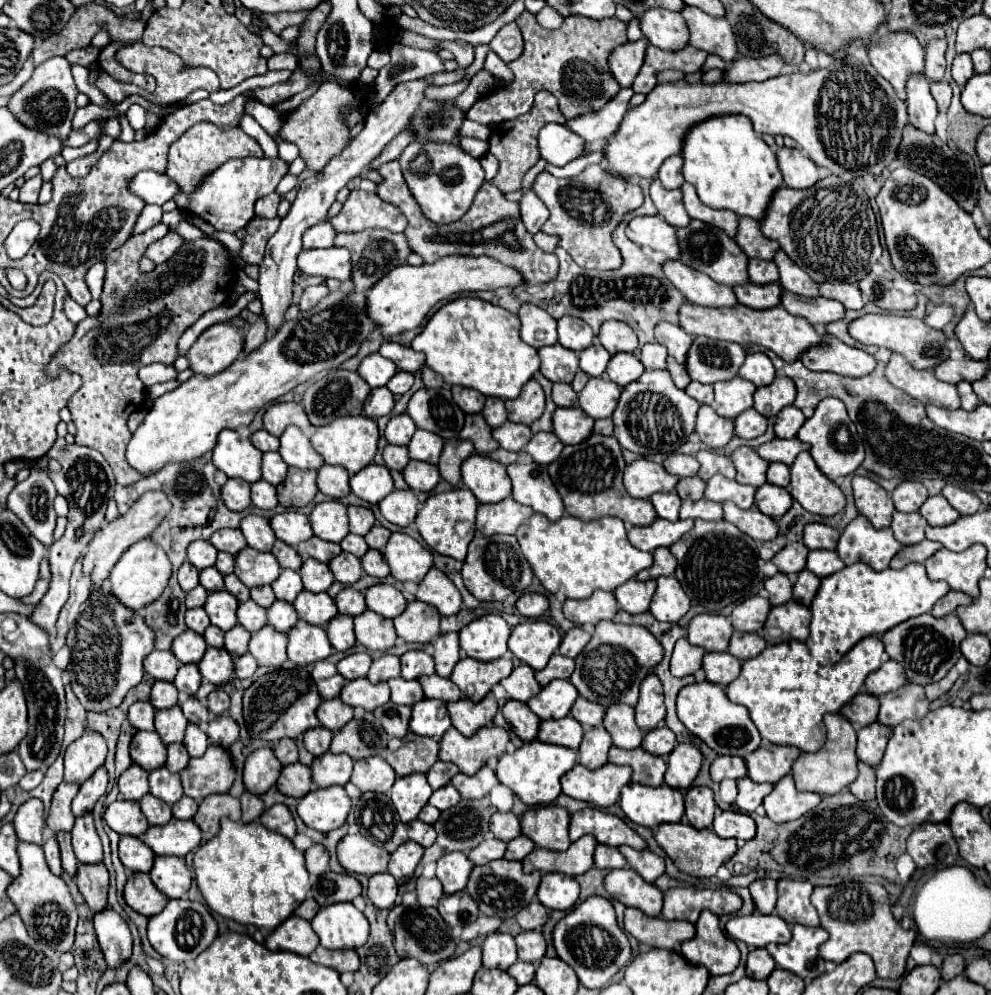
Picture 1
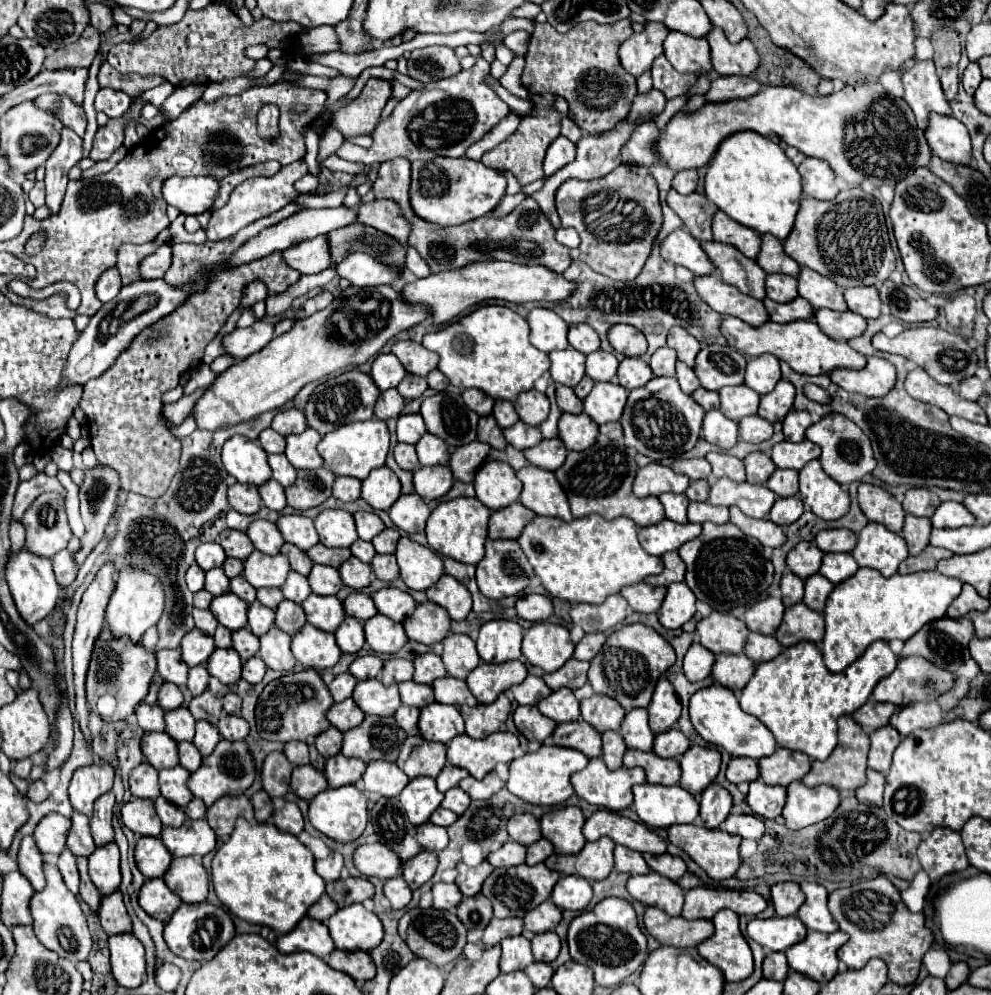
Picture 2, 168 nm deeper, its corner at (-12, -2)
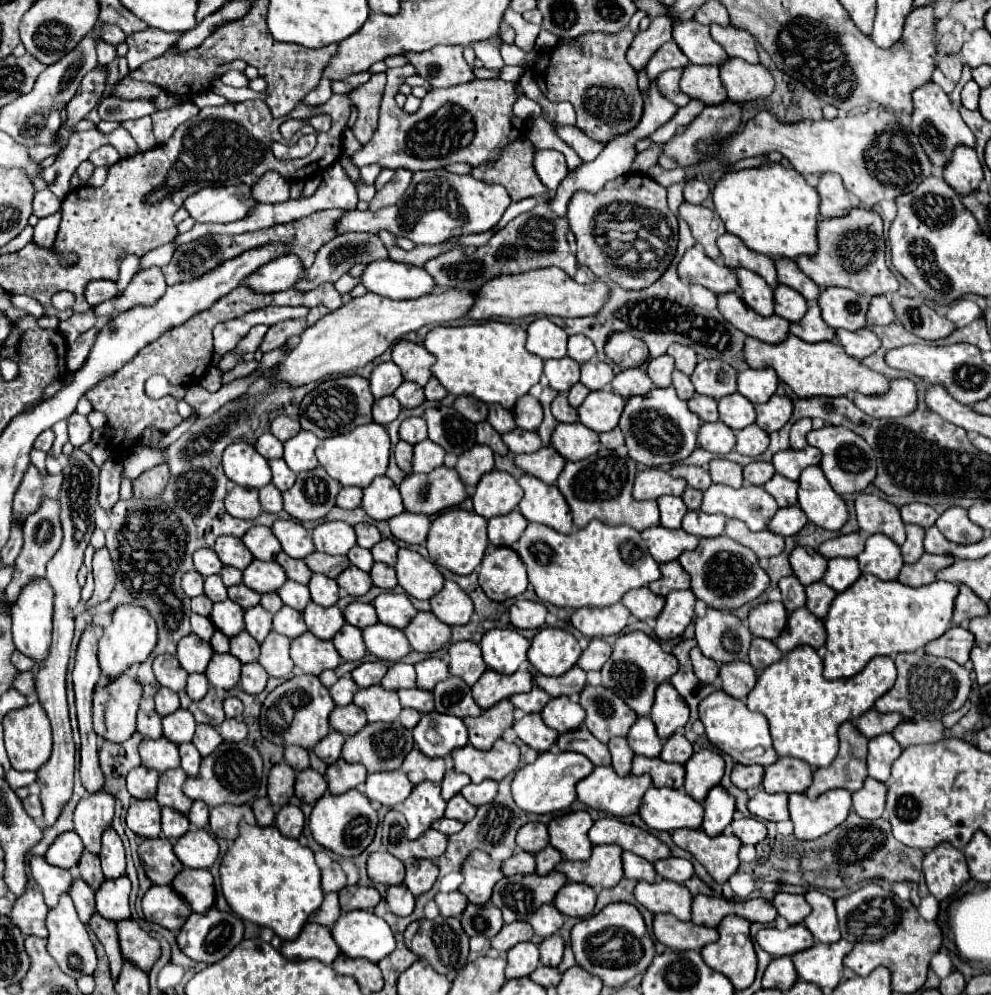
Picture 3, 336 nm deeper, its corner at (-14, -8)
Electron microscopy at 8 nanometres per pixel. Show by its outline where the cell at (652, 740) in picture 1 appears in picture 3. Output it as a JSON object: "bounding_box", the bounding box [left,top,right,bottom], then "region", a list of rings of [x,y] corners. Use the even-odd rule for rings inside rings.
{"bounding_box":[660,733,692,765],"region":[[[674,733],[672,737],[668,737],[664,741],[664,747],[660,753],[660,757],[664,761],[678,763],[678,765],[684,765],[690,759],[690,755],[692,755],[692,745],[682,733]]]}

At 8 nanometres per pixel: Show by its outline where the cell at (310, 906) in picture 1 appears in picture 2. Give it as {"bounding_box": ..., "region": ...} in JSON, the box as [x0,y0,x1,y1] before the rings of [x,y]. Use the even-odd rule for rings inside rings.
{"bounding_box":[308,893,338,923],"region":[[[324,893],[324,895],[320,897],[320,901],[316,901],[316,905],[312,905],[312,907],[308,909],[308,917],[318,919],[318,921],[324,923],[324,921],[328,921],[336,911],[338,911],[336,903]]]}

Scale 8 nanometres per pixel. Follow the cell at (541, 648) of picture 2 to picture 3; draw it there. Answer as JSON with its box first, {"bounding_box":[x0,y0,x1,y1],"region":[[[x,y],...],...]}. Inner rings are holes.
{"bounding_box":[528,627,582,675],"region":[[[542,627],[528,649],[528,661],[542,675],[562,675],[566,673],[580,657],[582,649],[572,633],[564,629]]]}

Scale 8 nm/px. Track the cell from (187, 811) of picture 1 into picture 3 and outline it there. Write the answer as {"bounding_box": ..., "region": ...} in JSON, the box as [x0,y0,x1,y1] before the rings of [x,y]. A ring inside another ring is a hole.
{"bounding_box":[188,801,208,829],"region":[[[194,801],[194,805],[192,805],[192,809],[188,811],[188,819],[190,819],[190,823],[194,825],[194,827],[198,827],[198,829],[202,829],[202,827],[206,827],[206,823],[208,823],[208,807],[206,807],[206,803],[202,803],[202,801]]]}

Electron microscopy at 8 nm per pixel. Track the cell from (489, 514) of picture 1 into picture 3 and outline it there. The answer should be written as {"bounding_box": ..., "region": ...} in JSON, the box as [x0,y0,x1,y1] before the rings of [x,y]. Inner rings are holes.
{"bounding_box":[488,509,528,547],"region":[[[514,509],[512,513],[502,515],[502,517],[492,517],[488,521],[488,539],[492,545],[512,547],[524,533],[526,525],[528,525],[528,521],[526,521],[526,517],[522,517],[522,513],[518,509]]]}

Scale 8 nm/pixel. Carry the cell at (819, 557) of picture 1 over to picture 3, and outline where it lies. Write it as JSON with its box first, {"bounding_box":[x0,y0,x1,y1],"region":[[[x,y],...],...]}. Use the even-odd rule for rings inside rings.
{"bounding_box":[824,557,862,593],"region":[[[836,557],[836,559],[828,561],[828,571],[824,575],[824,583],[840,593],[840,591],[848,589],[860,575],[862,573],[858,569],[858,561],[856,559]]]}

